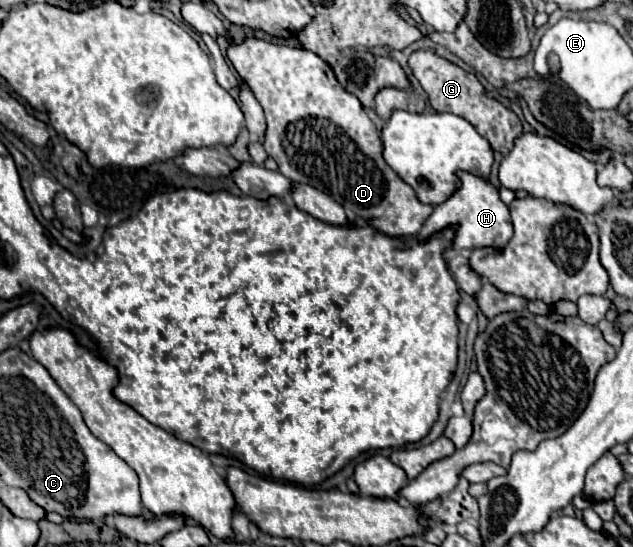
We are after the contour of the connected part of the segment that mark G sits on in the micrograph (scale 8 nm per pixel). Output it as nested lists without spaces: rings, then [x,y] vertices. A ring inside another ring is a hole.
[[[422,48],[422,50],[412,52],[408,58],[408,66],[410,66],[412,74],[416,76],[416,80],[422,84],[422,88],[428,94],[430,104],[436,112],[450,112],[450,114],[462,116],[476,128],[476,132],[482,138],[488,140],[488,144],[494,152],[498,152],[502,156],[506,156],[510,152],[510,148],[514,146],[514,140],[522,134],[520,118],[512,110],[508,110],[504,104],[500,104],[496,98],[486,96],[486,90],[484,90],[482,82],[476,78],[476,74],[462,70],[460,66],[452,64],[450,60],[446,60],[432,48]]]

